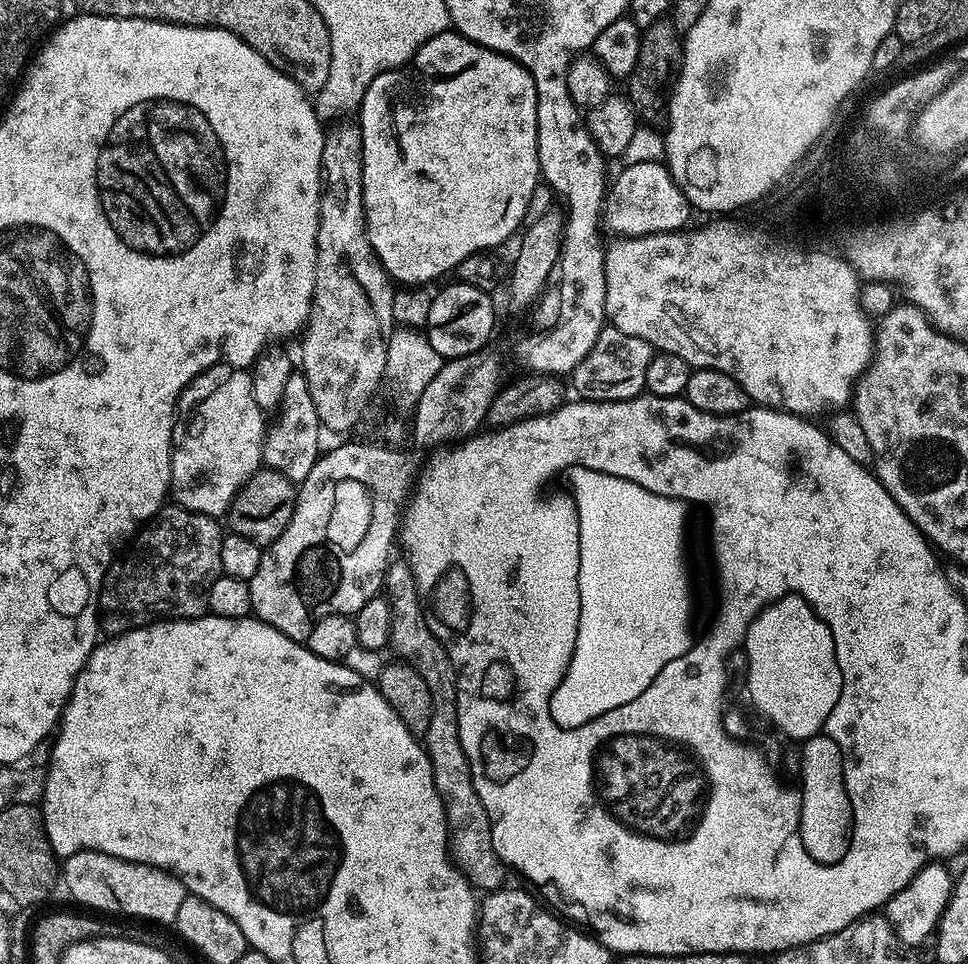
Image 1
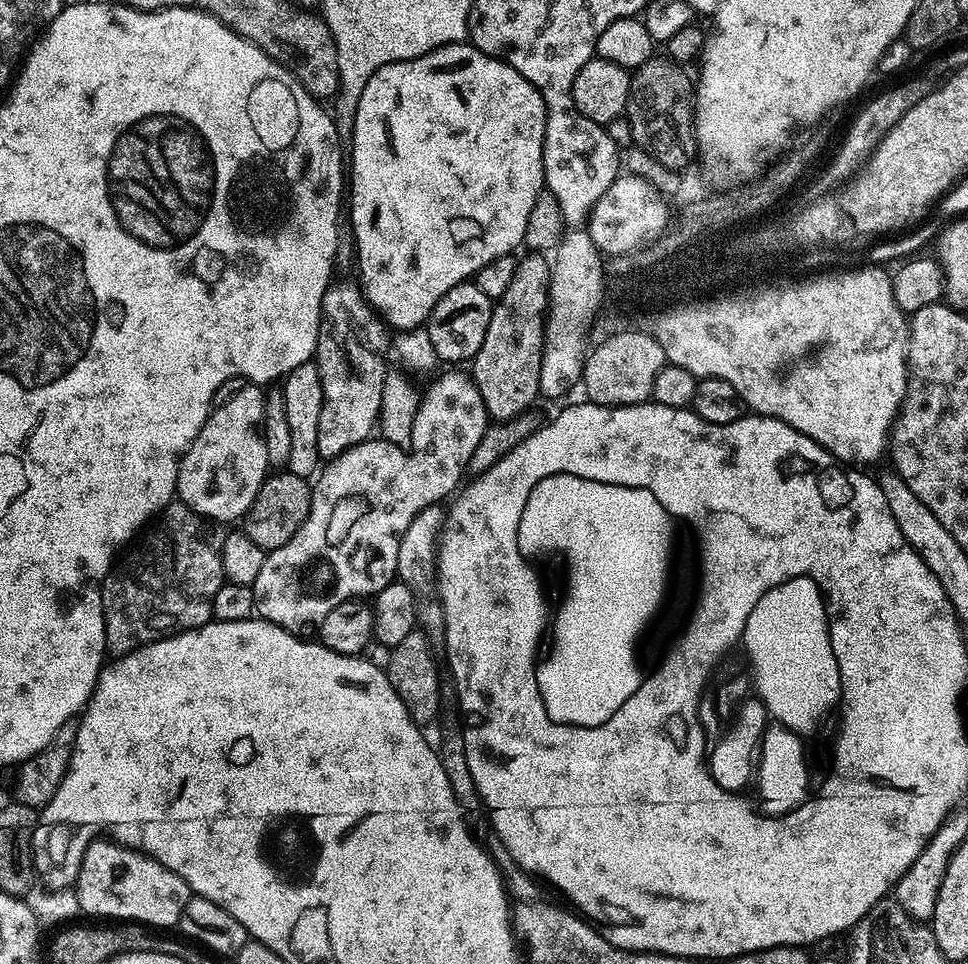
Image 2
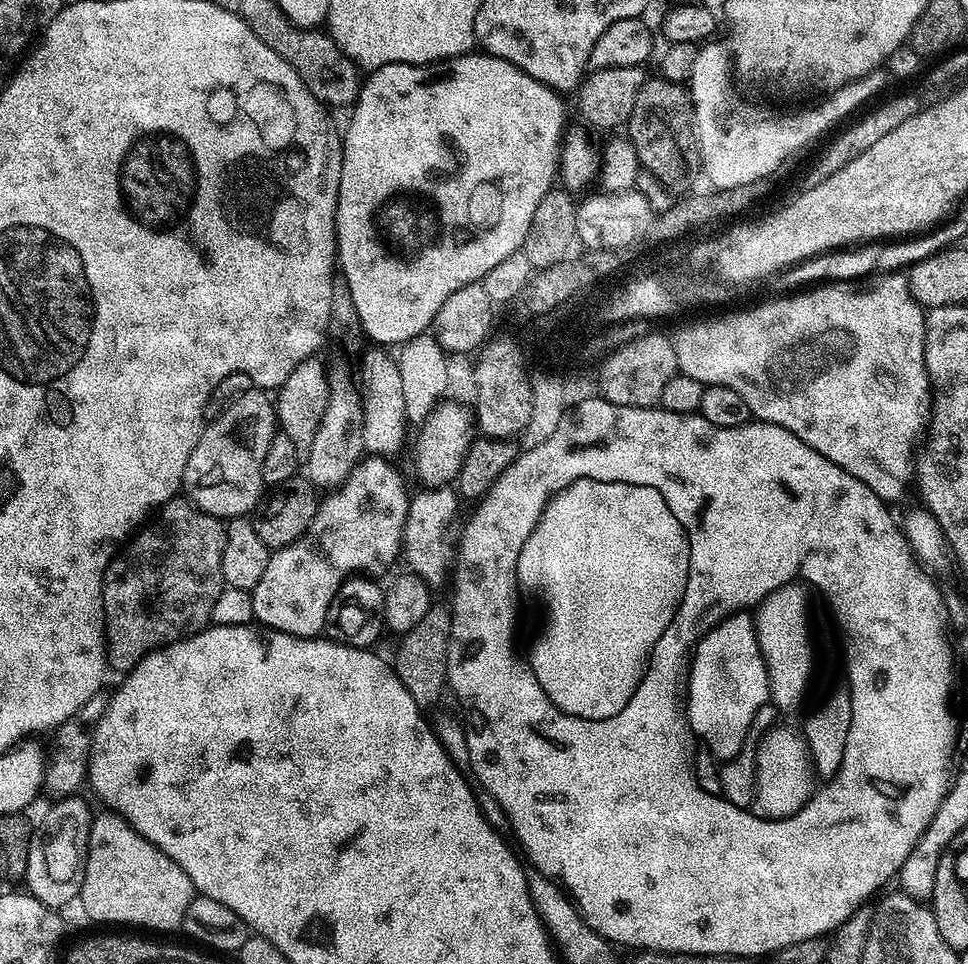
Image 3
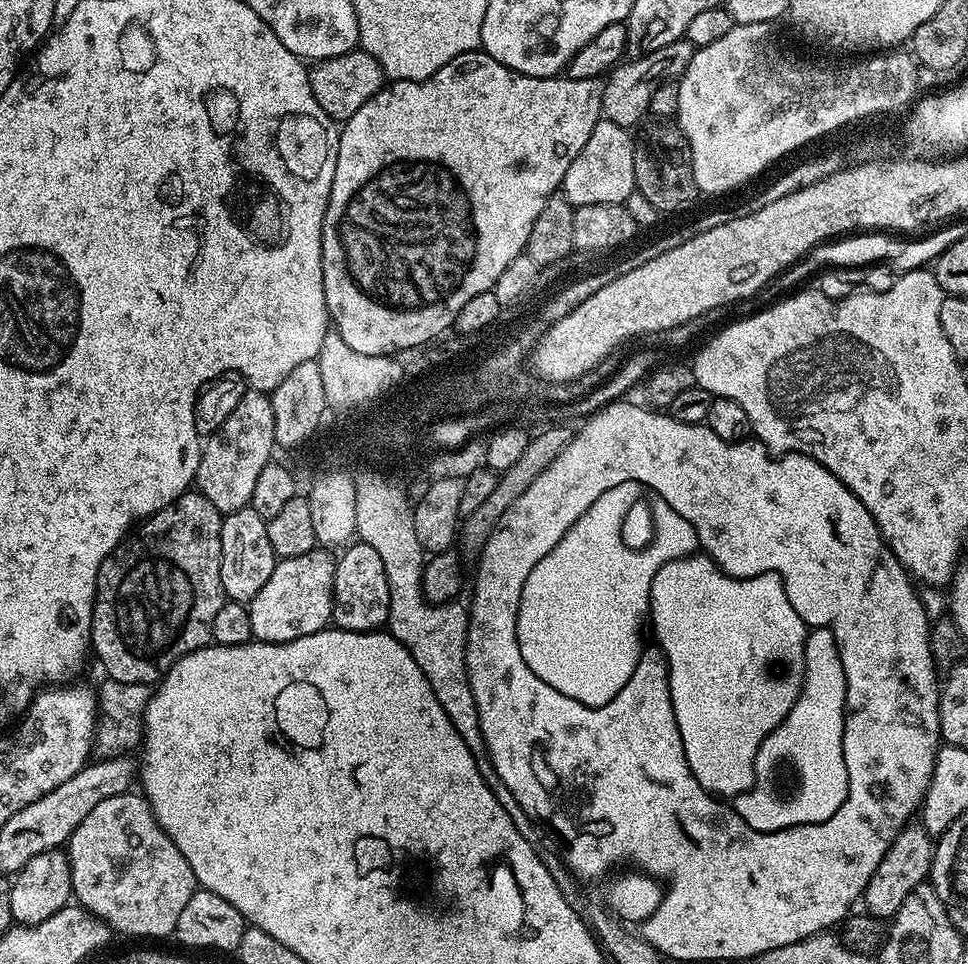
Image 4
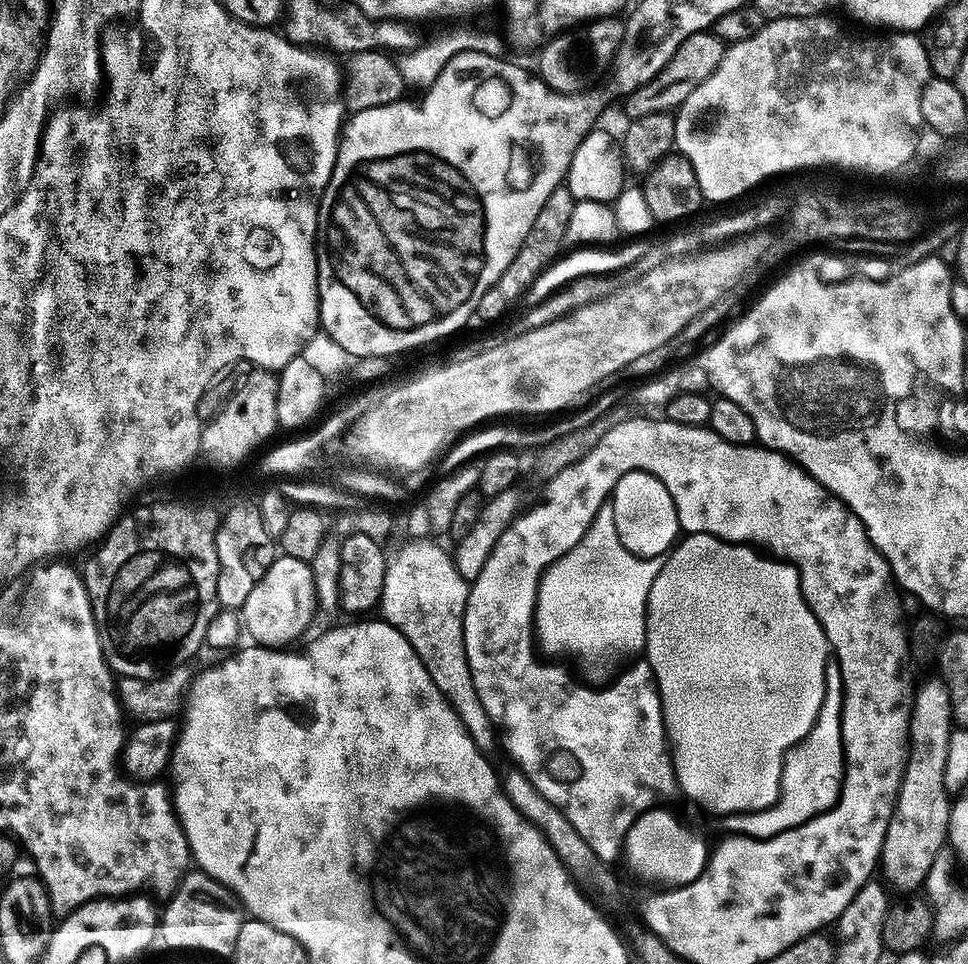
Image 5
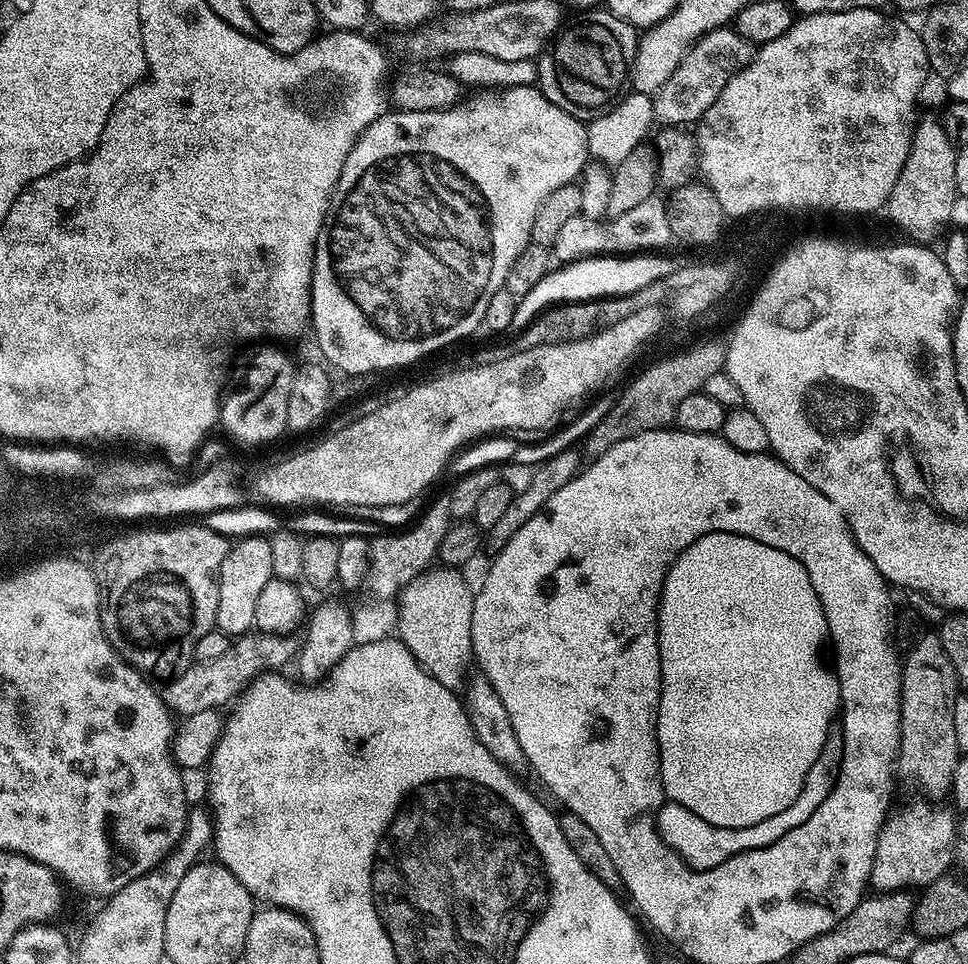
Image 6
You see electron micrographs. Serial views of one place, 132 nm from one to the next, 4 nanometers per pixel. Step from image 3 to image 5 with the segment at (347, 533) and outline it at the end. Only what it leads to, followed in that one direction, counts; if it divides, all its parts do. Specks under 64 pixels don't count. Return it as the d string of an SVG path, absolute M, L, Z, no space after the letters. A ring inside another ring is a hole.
M277 555L276 561L266 570L266 574L250 590L243 608L239 609L242 628L253 636L257 645L283 649L291 640L296 640L307 633L313 620L318 616L316 586L312 577L312 566L307 560Z

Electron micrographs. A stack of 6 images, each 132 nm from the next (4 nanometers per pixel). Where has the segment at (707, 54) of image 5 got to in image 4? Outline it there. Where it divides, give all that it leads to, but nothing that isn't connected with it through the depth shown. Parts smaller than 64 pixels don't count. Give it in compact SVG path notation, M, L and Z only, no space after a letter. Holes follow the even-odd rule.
M681 38L662 45L661 48L653 48L645 51L644 56L637 60L625 59L616 65L611 72L607 73L603 81L604 93L602 94L603 119L617 123L626 129L635 129L634 126L643 116L649 115L648 107L650 98L654 98L654 90L666 82L675 81L683 76L690 66L693 54L692 43L687 38Z

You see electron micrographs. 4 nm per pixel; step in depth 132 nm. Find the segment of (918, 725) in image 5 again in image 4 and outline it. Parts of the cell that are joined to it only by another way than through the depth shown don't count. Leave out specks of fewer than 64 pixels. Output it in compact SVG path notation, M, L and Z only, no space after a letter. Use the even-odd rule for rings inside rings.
M909 823L908 827L901 830L886 850L882 862L878 862L878 870L874 870L870 882L864 887L862 904L868 907L865 908L867 915L877 916L885 922L891 921L911 892L929 879L933 851L933 837L919 823Z

